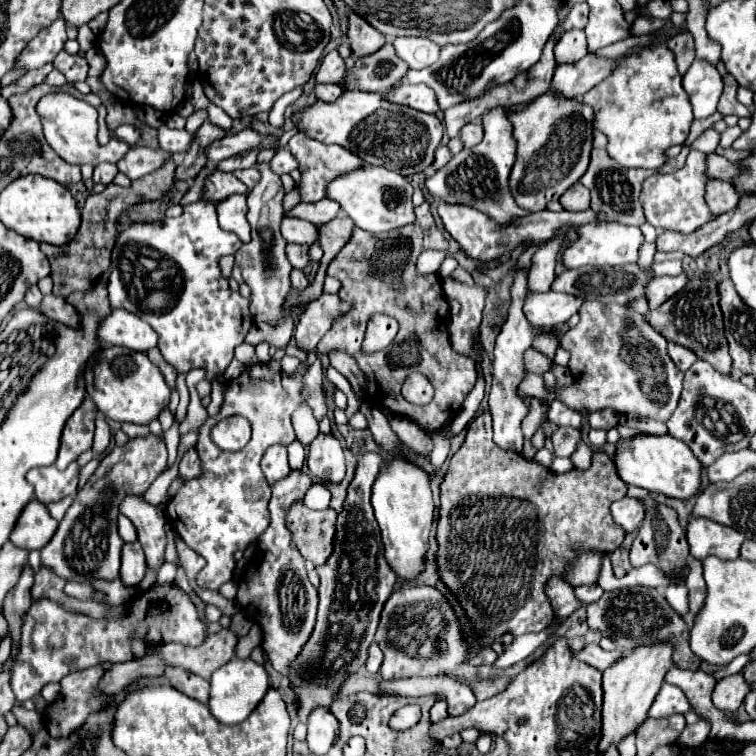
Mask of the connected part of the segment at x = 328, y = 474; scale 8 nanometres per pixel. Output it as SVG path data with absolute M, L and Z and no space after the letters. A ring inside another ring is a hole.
M319 433L309 445L307 455L309 471L319 481L341 481L345 477L343 447L331 433Z

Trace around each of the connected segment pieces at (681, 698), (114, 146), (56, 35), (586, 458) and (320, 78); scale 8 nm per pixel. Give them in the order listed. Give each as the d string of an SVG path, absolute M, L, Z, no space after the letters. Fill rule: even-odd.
M665 683L649 709L649 717L669 717L673 713L687 713L689 709L691 705L687 703L687 697L683 695L683 691L675 685Z
M57 91L57 93L49 93L47 97L43 97L37 103L37 111L43 117L43 133L47 143L55 149L55 153L59 157L63 157L63 161L71 163L71 165L99 165L99 163L117 163L127 151L129 145L123 141L117 141L111 137L109 145L99 145L97 141L97 113L95 107L91 107L89 103L65 93L65 91Z
M57 17L47 29L43 29L27 45L27 49L19 55L19 61L15 67L25 67L31 71L53 61L55 53L59 53L67 41L65 29L67 29L67 21L63 21L63 17Z
M583 441L583 443L579 443L579 449L575 451L575 455L571 455L571 461L573 461L575 467L579 467L579 469L587 469L587 467L591 465L591 455L593 455L591 447Z
M329 51L321 61L315 81L317 83L339 83L339 81L343 81L345 75L347 75L347 69L345 69L343 59L339 57L337 51Z

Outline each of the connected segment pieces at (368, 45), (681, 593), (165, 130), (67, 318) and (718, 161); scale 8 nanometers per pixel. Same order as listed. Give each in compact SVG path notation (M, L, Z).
M349 11L347 37L351 39L351 49L353 49L353 55L357 57L375 53L385 43L385 37L377 29L371 29L371 25L363 21L363 17L357 17L355 11Z
M669 585L667 591L665 591L665 597L667 597L669 605L681 617L687 617L689 615L689 595L687 595L687 587L685 585Z
M161 125L159 129L159 145L163 151L169 151L173 155L183 155L191 147L191 137L193 133L185 129L169 129L167 125Z
M47 295L41 303L41 313L53 321L59 321L63 325L73 325L73 329L79 329L79 313L77 309L67 303L63 297Z
M711 153L707 155L707 175L711 179L735 179L739 177L739 173L743 173L743 167L725 159L723 155L717 155L717 153Z

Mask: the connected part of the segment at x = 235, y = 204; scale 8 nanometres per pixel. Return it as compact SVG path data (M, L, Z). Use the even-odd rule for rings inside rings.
M229 197L229 199L221 201L221 203L217 203L217 215L219 215L221 229L233 231L235 235L239 235L239 239L243 243L251 241L249 223L245 219L245 213L247 213L245 197Z

